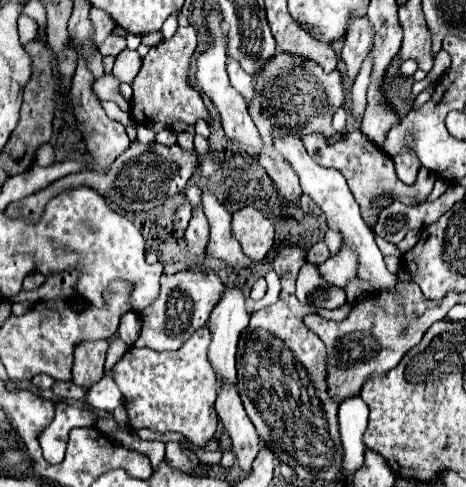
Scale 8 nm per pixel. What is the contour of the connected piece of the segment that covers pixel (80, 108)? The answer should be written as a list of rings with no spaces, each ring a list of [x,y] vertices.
[[[79,58],[77,60],[77,70],[73,76],[73,86],[71,86],[71,106],[77,118],[77,130],[83,134],[83,140],[87,144],[87,152],[95,158],[95,162],[101,166],[103,172],[109,170],[109,166],[113,164],[113,160],[123,154],[129,148],[129,138],[125,134],[125,126],[107,118],[107,114],[103,112],[99,98],[93,94],[91,90],[93,84],[93,74],[85,68],[85,62]]]

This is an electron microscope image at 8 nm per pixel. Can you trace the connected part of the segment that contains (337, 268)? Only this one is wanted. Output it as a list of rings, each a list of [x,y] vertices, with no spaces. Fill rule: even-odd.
[[[341,246],[339,254],[337,256],[331,256],[327,262],[323,262],[319,266],[319,272],[321,272],[321,278],[329,284],[329,286],[335,286],[335,288],[345,288],[347,282],[355,276],[355,254],[353,252],[347,252],[347,248]]]

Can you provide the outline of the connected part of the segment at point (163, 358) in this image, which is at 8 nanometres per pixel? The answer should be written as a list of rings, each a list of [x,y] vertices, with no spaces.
[[[199,328],[177,352],[155,352],[149,348],[129,348],[125,352],[109,374],[123,394],[131,428],[181,432],[199,448],[215,436],[217,414],[213,404],[217,398],[217,380],[211,364],[207,364],[209,342],[211,334],[207,328]]]

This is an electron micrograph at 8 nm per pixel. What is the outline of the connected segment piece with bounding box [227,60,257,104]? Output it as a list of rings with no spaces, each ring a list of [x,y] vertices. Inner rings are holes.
[[[235,60],[227,62],[227,74],[231,80],[231,86],[247,100],[247,104],[251,104],[257,98],[257,92],[251,84],[251,76],[247,76],[247,72],[243,72],[243,68],[239,68],[239,64],[235,64]]]

